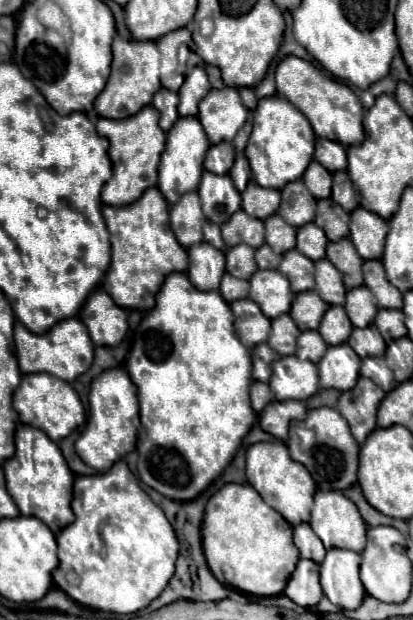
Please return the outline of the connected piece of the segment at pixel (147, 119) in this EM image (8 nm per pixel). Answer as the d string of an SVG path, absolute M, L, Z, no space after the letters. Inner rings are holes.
M145 106L139 114L125 118L123 122L97 118L99 136L109 142L109 158L113 162L113 176L103 186L101 200L109 206L125 206L127 202L135 202L143 194L143 190L157 186L157 166L161 152L165 150L165 132L159 128L159 112L153 106Z

